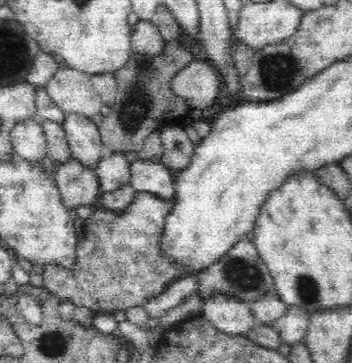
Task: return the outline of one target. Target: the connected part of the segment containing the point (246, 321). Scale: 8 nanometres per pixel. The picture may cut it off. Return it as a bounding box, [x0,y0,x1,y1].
[199,296,254,336]

